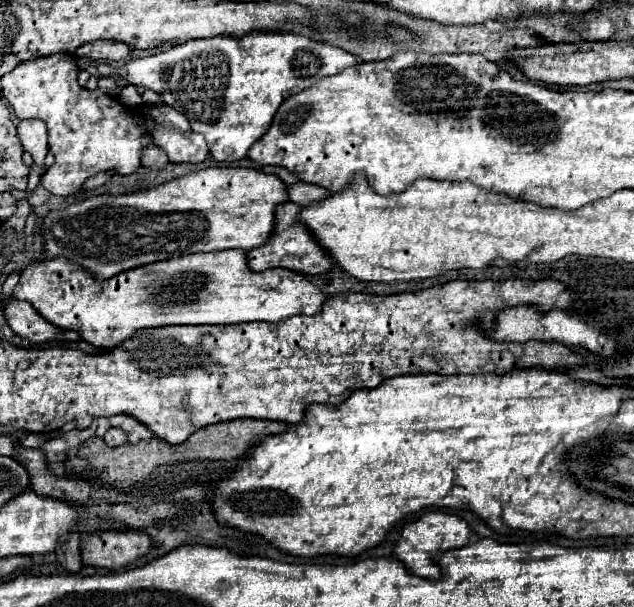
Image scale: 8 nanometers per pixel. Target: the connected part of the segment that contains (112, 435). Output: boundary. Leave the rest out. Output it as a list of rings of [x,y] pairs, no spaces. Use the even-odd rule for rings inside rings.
[[[109,427],[107,433],[103,435],[103,439],[105,439],[107,445],[117,447],[117,445],[123,445],[123,443],[127,441],[127,435],[125,435],[121,429],[117,429],[117,427]]]

